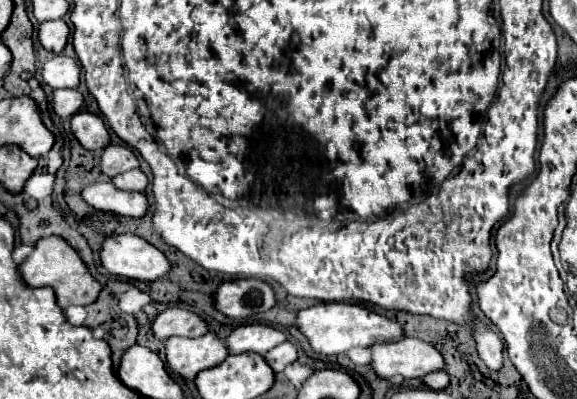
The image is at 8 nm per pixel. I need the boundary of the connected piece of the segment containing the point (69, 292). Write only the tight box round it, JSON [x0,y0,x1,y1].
[18,236,100,310]

